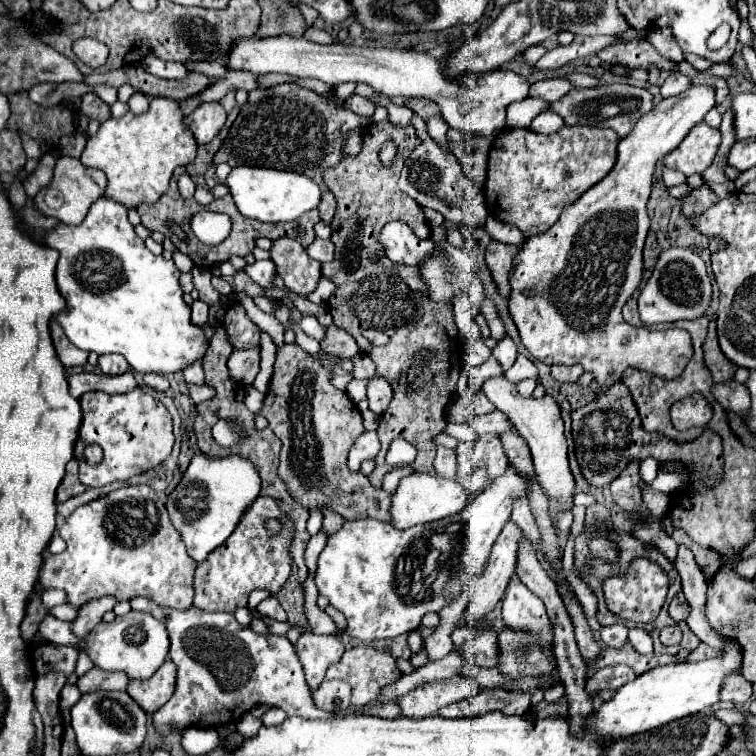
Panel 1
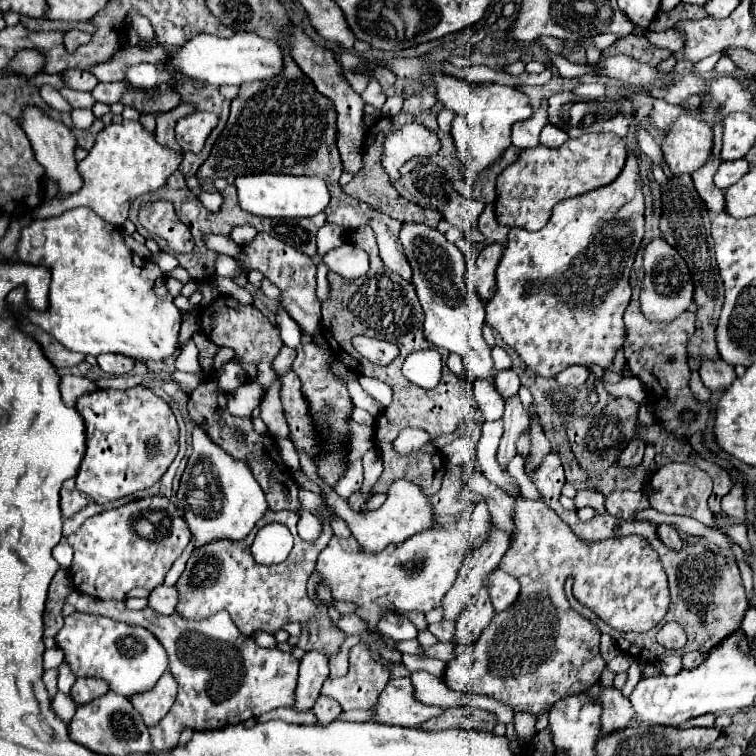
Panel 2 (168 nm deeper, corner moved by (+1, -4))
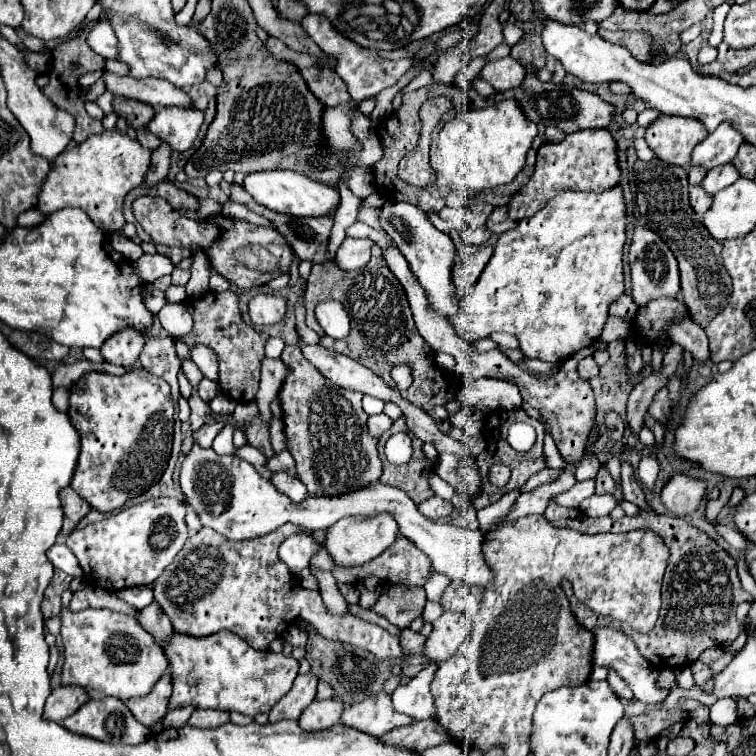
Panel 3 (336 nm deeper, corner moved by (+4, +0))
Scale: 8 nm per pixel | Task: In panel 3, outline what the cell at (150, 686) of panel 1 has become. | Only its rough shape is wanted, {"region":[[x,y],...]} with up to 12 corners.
{"region":[[166,672],[142,698],[126,704],[140,724],[164,718],[172,694]]}

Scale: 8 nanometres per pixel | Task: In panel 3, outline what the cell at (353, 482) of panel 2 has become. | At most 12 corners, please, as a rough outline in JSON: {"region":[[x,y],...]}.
{"region":[[298,526],[190,536],[154,582],[176,632],[256,650],[304,618],[378,658],[396,636],[332,616],[278,558]]}

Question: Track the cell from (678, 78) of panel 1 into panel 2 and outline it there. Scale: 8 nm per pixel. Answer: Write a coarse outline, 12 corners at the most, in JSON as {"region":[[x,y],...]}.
{"region":[[655,102],[649,118],[653,128],[667,130],[677,116],[679,106]]}

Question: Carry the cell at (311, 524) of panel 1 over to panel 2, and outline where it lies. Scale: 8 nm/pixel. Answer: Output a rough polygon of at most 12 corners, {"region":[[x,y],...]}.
{"region":[[276,438],[283,464],[301,468],[298,454],[288,438]]}

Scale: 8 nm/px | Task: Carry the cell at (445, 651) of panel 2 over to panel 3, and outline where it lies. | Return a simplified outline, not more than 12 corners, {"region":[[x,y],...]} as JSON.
{"region":[[408,628],[400,634],[404,654],[422,654],[426,636]]}

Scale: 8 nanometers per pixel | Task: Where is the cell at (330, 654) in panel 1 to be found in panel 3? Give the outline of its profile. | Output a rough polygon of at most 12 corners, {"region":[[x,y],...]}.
{"region":[[300,674],[270,710],[270,722],[298,720],[316,696],[318,678]]}

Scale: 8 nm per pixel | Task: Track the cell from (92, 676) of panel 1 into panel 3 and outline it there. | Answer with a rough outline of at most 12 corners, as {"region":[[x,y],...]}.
{"region":[[58,686],[44,718],[62,722],[90,698],[80,686]]}

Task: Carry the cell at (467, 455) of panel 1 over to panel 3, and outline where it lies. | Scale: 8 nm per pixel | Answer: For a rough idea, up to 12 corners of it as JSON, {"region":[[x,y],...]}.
{"region":[[440,496],[424,500],[418,510],[432,520],[450,516],[454,504]]}

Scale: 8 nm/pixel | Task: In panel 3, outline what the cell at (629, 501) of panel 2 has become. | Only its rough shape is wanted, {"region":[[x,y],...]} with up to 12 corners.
{"region":[[600,468],[596,494],[614,494],[616,480]]}

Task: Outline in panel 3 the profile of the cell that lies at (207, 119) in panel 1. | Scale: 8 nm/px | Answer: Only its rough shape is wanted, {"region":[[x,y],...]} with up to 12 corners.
{"region":[[158,108],[148,130],[184,152],[194,144],[204,112]]}

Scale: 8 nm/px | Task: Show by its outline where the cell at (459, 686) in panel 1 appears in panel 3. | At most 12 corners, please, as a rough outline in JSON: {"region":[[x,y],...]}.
{"region":[[384,690],[348,706],[342,724],[384,736],[414,718],[396,712]]}

